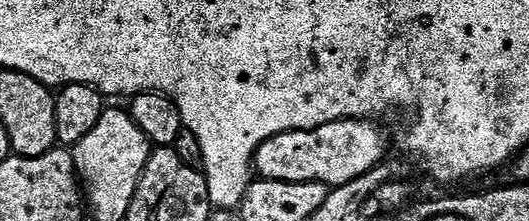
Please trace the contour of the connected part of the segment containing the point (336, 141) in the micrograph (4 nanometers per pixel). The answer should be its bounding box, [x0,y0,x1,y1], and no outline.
[253,119,388,189]

